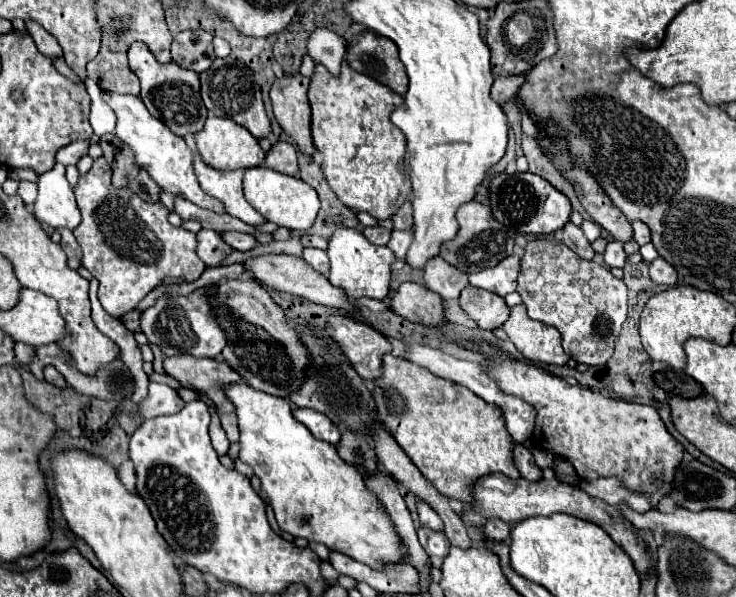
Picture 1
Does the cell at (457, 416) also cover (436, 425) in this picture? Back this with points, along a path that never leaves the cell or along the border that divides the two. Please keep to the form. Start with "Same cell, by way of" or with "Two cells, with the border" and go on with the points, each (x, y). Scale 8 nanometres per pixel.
Same cell, by way of (445, 421)

